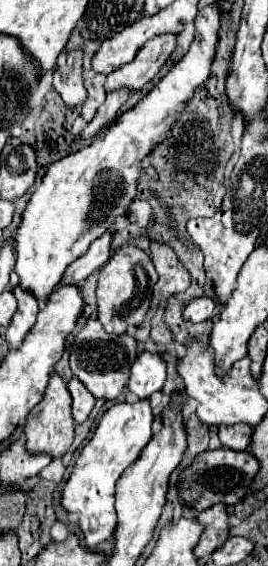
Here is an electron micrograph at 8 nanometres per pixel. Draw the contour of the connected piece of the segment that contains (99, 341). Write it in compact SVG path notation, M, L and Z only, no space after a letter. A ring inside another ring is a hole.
M92 316L74 338L70 352L70 368L74 376L94 394L94 398L116 400L128 384L128 374L136 356L138 356L136 340L130 334L122 334L122 336L108 334L100 326L98 318Z

